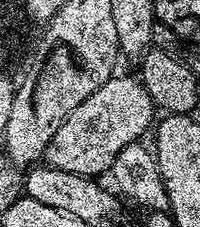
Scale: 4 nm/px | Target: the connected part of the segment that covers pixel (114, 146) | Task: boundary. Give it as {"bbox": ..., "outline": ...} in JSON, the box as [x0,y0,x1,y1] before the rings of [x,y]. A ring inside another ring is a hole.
{"bbox":[49,76,157,176],"outline":[[[113,76],[101,84],[89,100],[81,100],[81,104],[69,112],[65,124],[52,135],[49,162],[54,169],[84,176],[106,175],[119,149],[130,142],[140,141],[144,137],[142,134],[152,129],[157,107],[149,92],[138,77],[119,77]]]}

